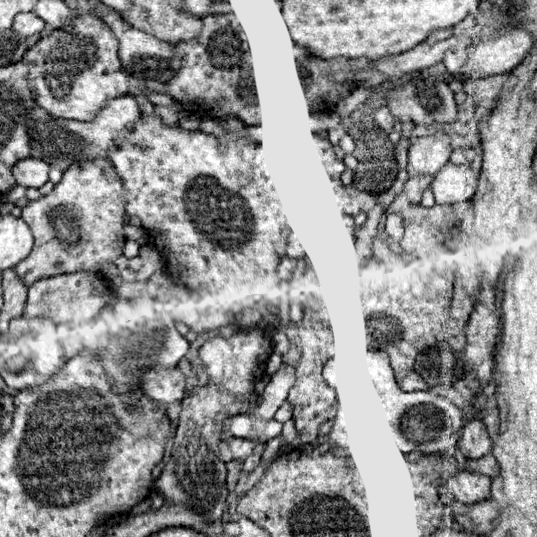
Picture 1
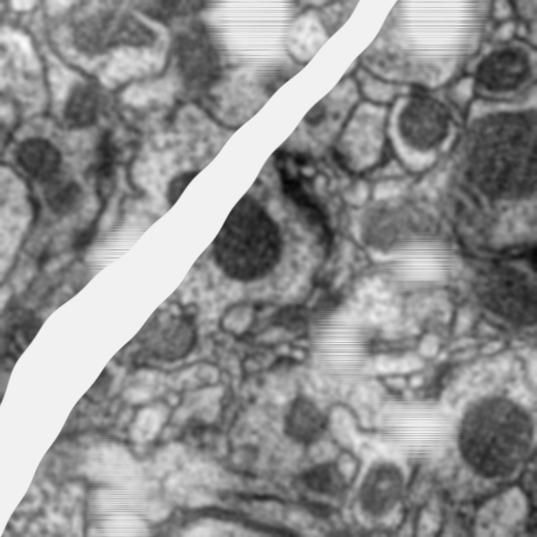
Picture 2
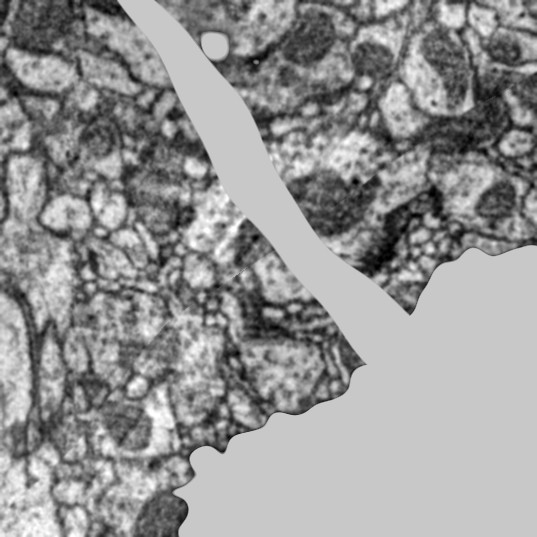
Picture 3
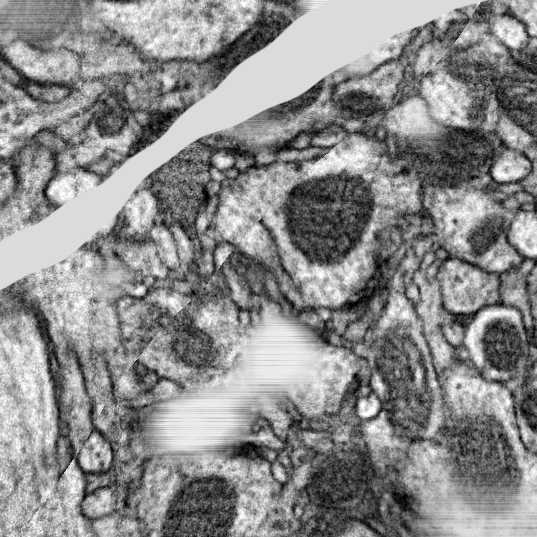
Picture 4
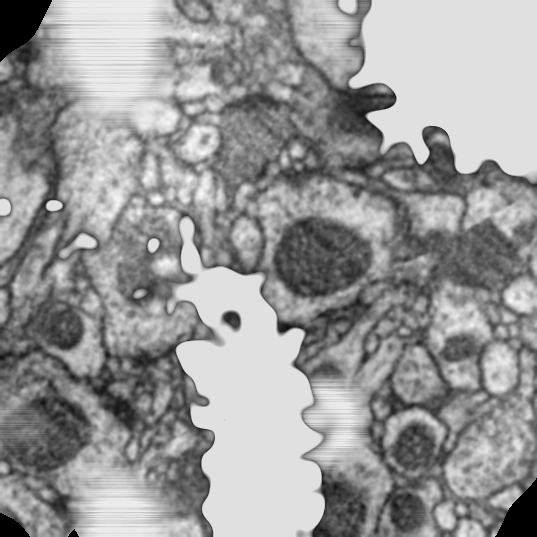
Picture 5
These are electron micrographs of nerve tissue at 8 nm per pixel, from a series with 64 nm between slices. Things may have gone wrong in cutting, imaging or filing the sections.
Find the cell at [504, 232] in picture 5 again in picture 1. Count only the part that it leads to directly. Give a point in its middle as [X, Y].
[72, 70]

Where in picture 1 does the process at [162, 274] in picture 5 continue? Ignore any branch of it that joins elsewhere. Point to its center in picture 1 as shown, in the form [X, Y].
[403, 313]

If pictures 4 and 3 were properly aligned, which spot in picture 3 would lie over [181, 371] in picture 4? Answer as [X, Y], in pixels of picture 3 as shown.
[154, 368]

